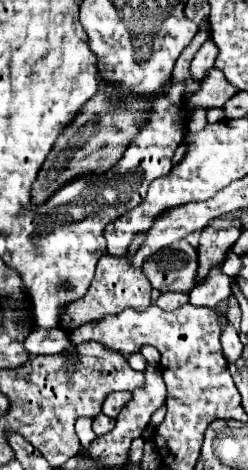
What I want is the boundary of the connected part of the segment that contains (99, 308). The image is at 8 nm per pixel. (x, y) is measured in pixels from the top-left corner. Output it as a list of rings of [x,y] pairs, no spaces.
[[[106,254],[100,258],[100,262],[96,266],[96,274],[94,274],[94,280],[92,280],[88,292],[80,300],[74,300],[64,308],[64,312],[60,314],[58,326],[70,334],[72,328],[78,328],[80,324],[102,320],[104,316],[118,314],[124,308],[136,308],[142,312],[144,308],[148,308],[152,304],[150,292],[152,292],[152,284],[148,284],[148,280],[144,280],[142,270],[132,268],[132,264],[128,264],[128,260],[124,260],[124,256]]]

